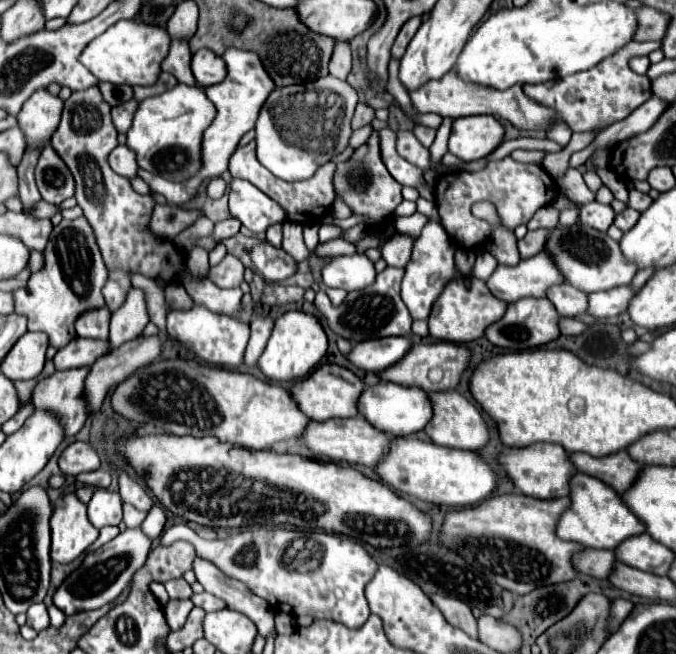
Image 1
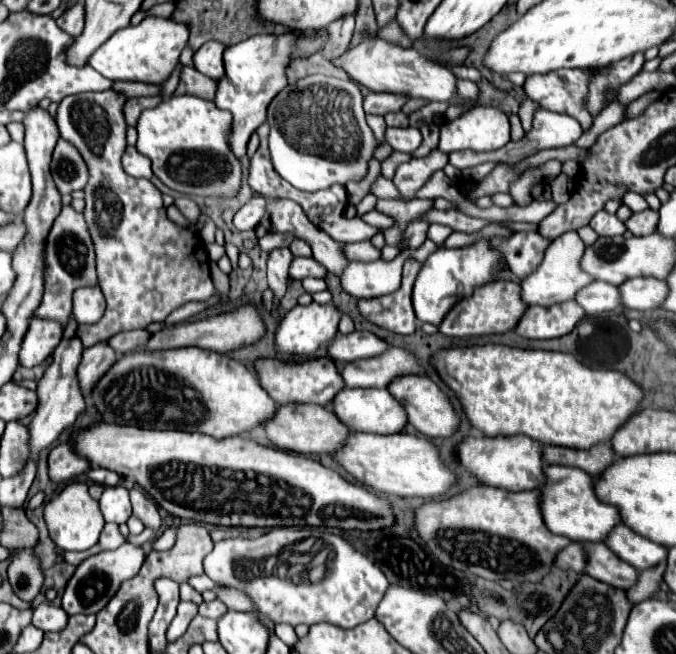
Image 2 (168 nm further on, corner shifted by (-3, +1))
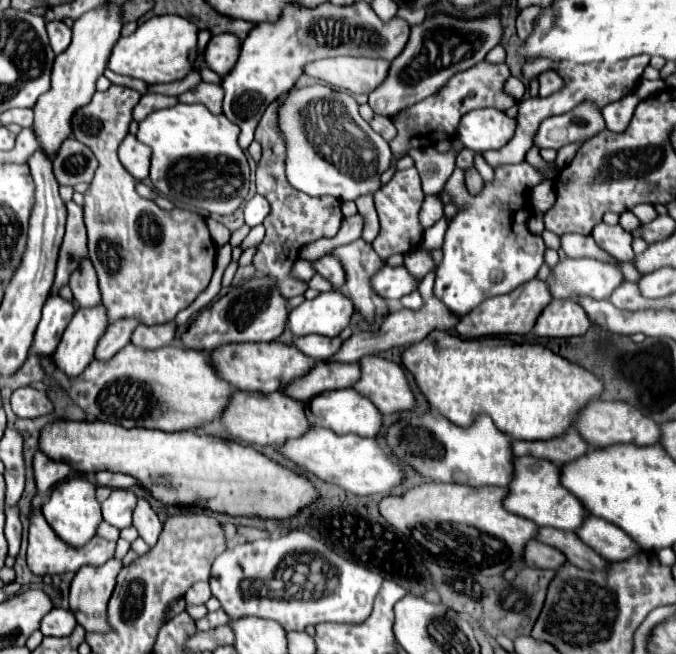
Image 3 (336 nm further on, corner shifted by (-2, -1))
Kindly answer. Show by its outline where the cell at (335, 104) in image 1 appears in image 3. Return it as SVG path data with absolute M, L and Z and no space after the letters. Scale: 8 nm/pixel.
M326 84L292 88L282 96L278 108L278 126L286 146L286 178L308 196L336 196L338 200L356 200L362 194L374 194L380 188L380 174L392 164L388 142L376 134L358 114L358 102L344 90L334 90Z

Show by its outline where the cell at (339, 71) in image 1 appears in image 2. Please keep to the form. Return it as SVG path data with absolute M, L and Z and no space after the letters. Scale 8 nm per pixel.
M343 16L341 20L329 24L329 30L327 30L329 32L329 42L327 42L325 52L323 52L323 56L327 60L333 60L333 58L341 56L349 48L353 28L355 28L355 16Z

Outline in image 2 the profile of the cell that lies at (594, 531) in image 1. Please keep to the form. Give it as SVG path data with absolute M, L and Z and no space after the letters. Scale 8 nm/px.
M549 464L543 468L543 474L545 474L545 484L539 488L541 516L553 534L565 536L573 542L583 542L583 540L603 542L603 538L611 532L611 528L621 522L619 510L615 506L597 500L593 490L593 478L587 472L581 472L581 468L565 468Z

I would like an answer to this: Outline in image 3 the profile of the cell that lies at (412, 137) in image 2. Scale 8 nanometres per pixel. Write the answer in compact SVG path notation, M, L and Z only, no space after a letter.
M374 116L374 120L370 122L370 126L372 126L386 142L392 142L392 140L396 138L396 128L394 128L392 120L386 118L386 116Z

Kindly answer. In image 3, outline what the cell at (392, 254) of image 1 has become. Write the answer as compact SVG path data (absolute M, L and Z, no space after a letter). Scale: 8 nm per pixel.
M426 196L426 200L424 200L424 204L422 204L422 210L420 210L420 226L426 230L426 228L430 228L430 226L434 226L442 216L444 216L444 212L442 212L442 202L438 200L438 196Z

